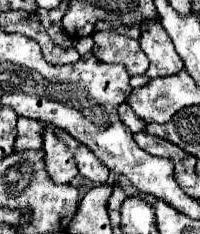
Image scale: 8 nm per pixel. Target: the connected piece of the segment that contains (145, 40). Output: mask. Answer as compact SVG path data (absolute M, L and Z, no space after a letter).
M148 19L148 23L142 23L140 47L150 59L150 67L148 67L148 73L130 79L132 87L144 87L150 79L176 75L184 69L182 59L174 51L172 39L164 31L164 27L160 23L152 23L152 19Z

